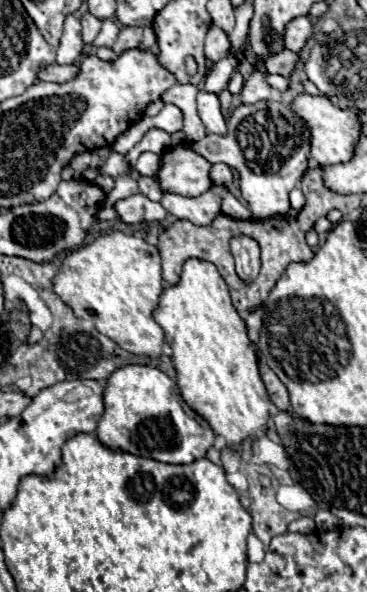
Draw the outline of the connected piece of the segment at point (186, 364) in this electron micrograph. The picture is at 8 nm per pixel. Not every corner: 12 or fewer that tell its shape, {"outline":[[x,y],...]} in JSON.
{"outline":[[216,265],[152,317],[182,399],[228,447],[266,433],[256,347]]}

